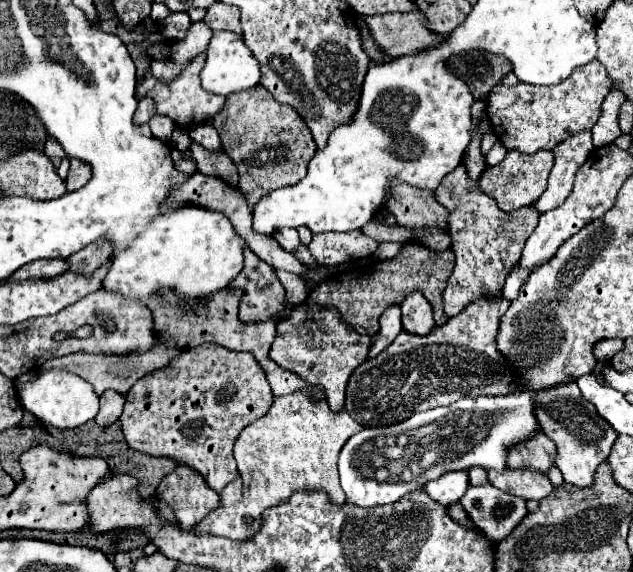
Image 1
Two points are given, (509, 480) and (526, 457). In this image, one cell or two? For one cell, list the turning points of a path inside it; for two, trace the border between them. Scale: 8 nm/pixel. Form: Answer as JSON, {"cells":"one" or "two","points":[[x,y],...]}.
{"cells":"two","points":[[509,468],[517,470],[537,471],[537,474],[547,475]]}

